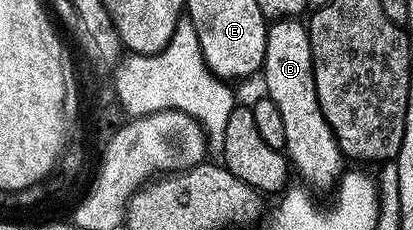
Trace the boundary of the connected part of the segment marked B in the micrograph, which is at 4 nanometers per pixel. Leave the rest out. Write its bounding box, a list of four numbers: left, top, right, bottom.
[262,18,345,188]

